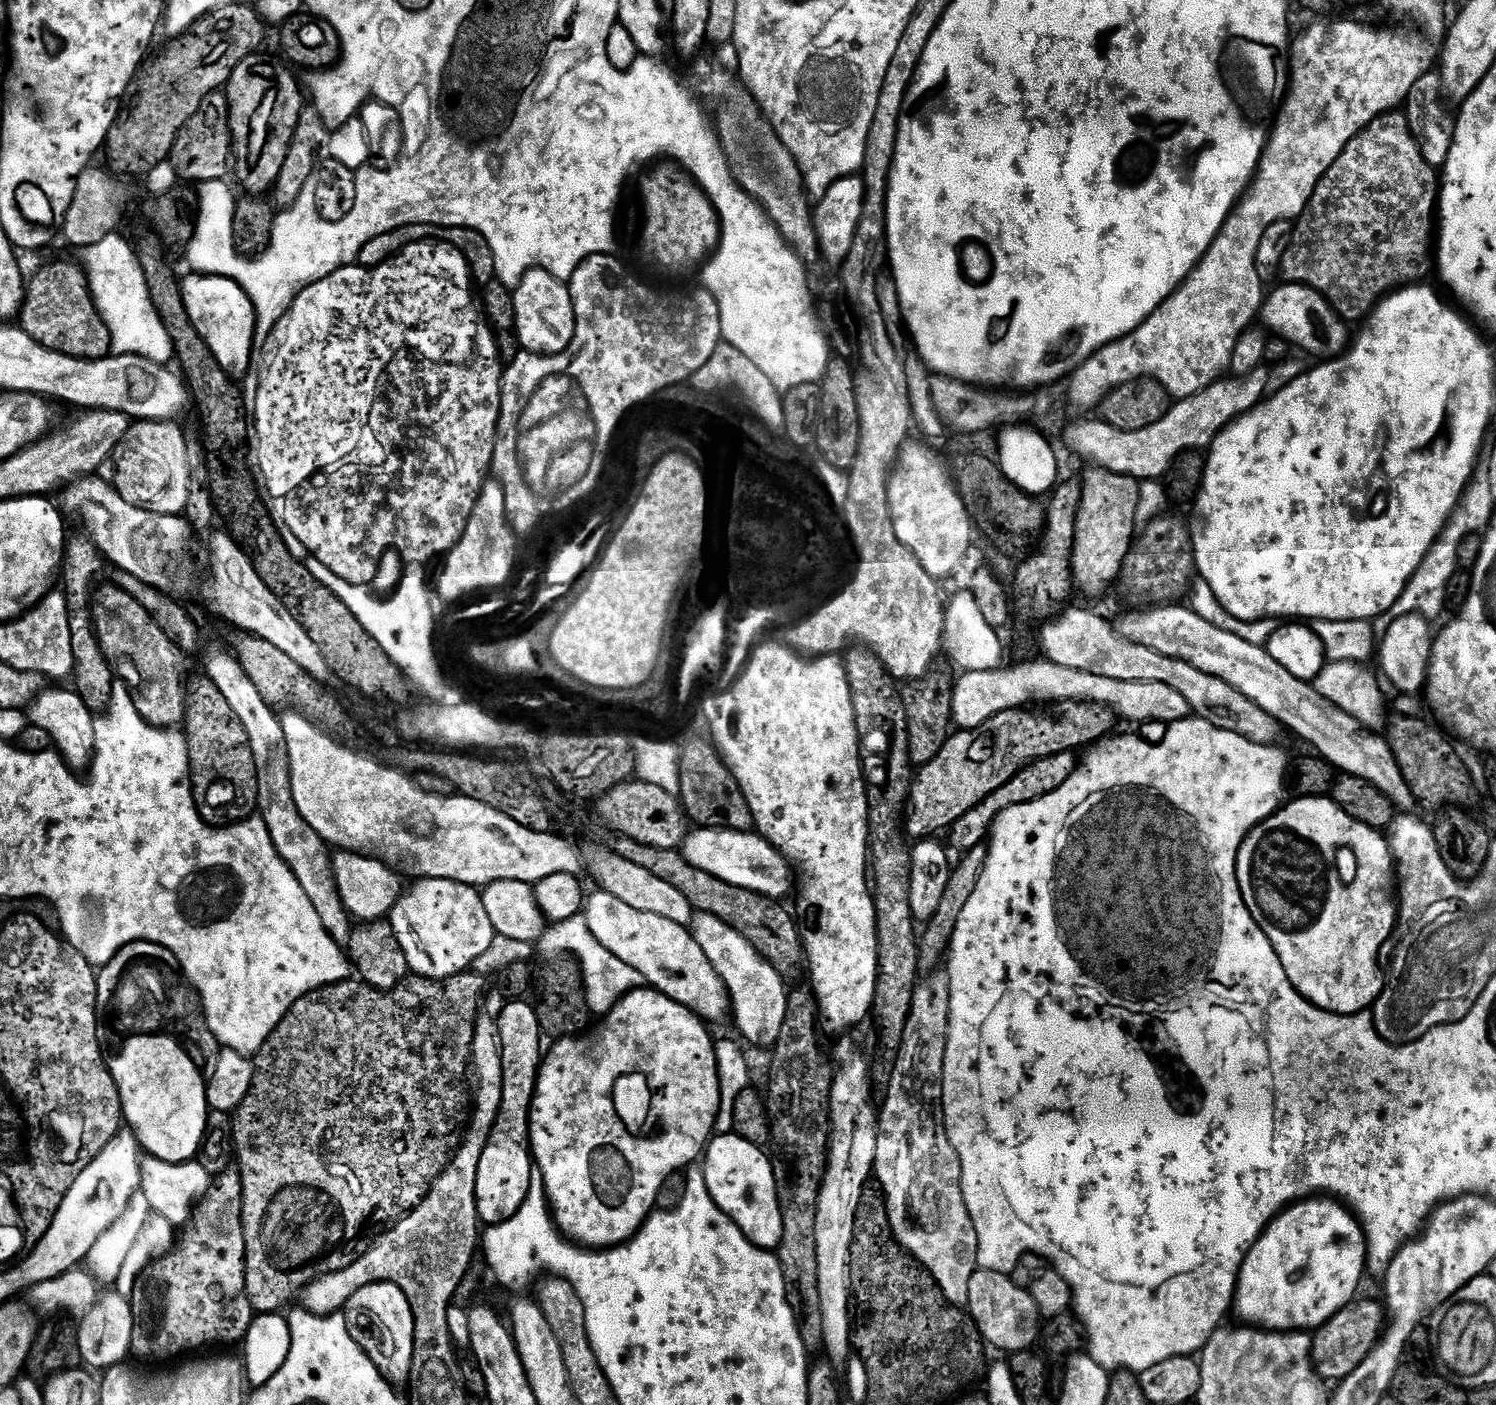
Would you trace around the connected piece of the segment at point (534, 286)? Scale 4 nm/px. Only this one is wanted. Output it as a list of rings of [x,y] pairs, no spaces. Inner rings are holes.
[[[532,268],[520,279],[520,285],[514,290],[514,312],[514,335],[525,352],[568,352],[570,342],[576,339],[576,307],[572,301],[572,289],[544,268]]]

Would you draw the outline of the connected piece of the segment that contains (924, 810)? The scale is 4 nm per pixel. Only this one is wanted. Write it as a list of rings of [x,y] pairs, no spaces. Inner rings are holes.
[[[1062,700],[1045,708],[1048,708],[1045,712],[1031,712],[1033,709],[1028,706],[1006,710],[977,728],[953,731],[946,746],[938,750],[938,758],[915,773],[912,794],[906,805],[907,835],[935,837],[935,832],[951,829],[962,814],[974,810],[974,806],[994,794],[998,786],[1006,786],[1027,764],[1054,754],[1076,752],[1084,746],[1095,746],[1117,731],[1118,717],[1104,704]]]

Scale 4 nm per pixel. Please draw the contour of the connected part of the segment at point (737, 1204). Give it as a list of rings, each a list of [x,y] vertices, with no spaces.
[[[728,1130],[725,1136],[713,1135],[702,1156],[706,1186],[712,1200],[731,1220],[744,1229],[747,1239],[762,1250],[776,1250],[784,1237],[784,1215],[780,1209],[780,1195],[776,1175],[772,1169],[773,1157],[764,1153],[759,1144]]]

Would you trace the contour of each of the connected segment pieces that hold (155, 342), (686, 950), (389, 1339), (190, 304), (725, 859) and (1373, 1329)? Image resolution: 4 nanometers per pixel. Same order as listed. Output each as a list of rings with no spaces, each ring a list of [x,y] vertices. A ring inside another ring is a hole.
[[[120,235],[102,238],[102,242],[91,244],[85,253],[91,278],[96,282],[102,307],[112,326],[112,351],[118,356],[145,356],[161,362],[171,361],[174,356],[172,333],[164,325],[160,311],[151,298],[133,241]]]
[[[596,890],[593,896],[591,893],[587,897],[582,915],[594,938],[622,958],[622,962],[634,966],[634,970],[638,970],[656,991],[686,1005],[701,1017],[719,1014],[716,1000],[727,1001],[728,989],[706,956],[706,950],[702,950],[695,935],[685,925],[672,922],[670,918],[660,918],[658,914],[646,914],[646,910],[634,910],[634,906],[628,906],[622,898],[603,890]]]
[[[387,1282],[363,1284],[348,1300],[346,1319],[361,1337],[369,1336],[376,1343],[377,1350],[398,1375],[407,1377],[411,1373],[412,1359],[416,1357],[416,1315],[412,1312],[412,1301],[402,1288]],[[402,1312],[406,1312],[406,1316],[402,1316]]]
[[[195,274],[196,276],[183,277],[183,302],[184,308],[188,311],[189,318],[194,322],[194,326],[202,334],[202,338],[206,338],[206,344],[210,346],[210,350],[214,350],[214,358],[218,358],[218,362],[225,368],[229,376],[240,378],[240,375],[247,370],[251,364],[254,364],[254,356],[252,360],[252,351],[256,348],[256,321],[258,315],[256,313],[256,305],[247,289],[237,280],[224,276],[211,276],[203,274]]]
[[[700,826],[689,831],[682,851],[689,858],[708,856],[702,866],[712,876],[731,885],[742,886],[751,892],[772,899],[783,899],[788,890],[789,859],[774,845],[752,830],[737,830],[727,826]],[[697,831],[697,832],[696,832]]]
[[[1357,1298],[1329,1318],[1312,1336],[1312,1367],[1325,1382],[1341,1382],[1357,1370],[1379,1343],[1386,1328],[1386,1308],[1379,1299]]]

